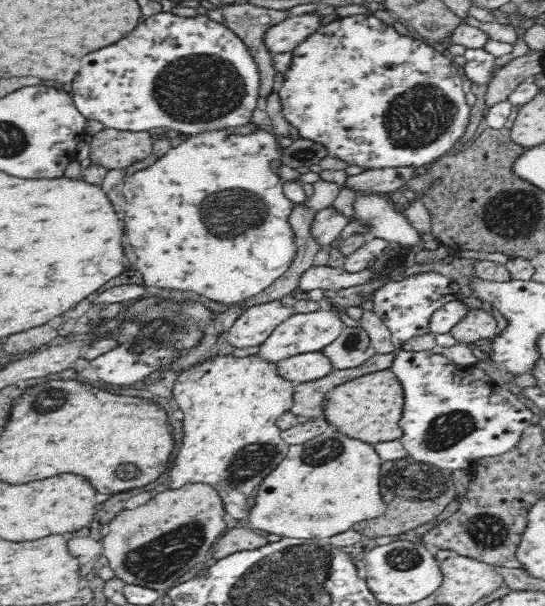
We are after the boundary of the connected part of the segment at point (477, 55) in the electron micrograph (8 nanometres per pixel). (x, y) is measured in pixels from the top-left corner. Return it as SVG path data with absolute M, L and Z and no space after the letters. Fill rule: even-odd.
M467 49L464 56L467 58L467 63L464 65L467 79L478 87L483 85L488 87L500 69L495 63L498 58L485 49Z

